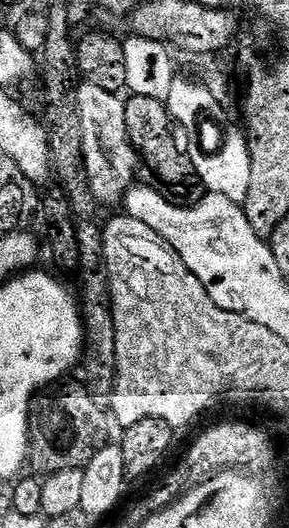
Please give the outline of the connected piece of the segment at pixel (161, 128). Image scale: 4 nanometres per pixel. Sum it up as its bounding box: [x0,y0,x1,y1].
[123,94,201,201]

